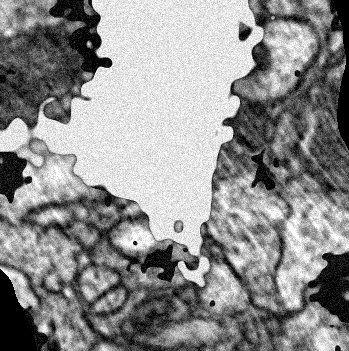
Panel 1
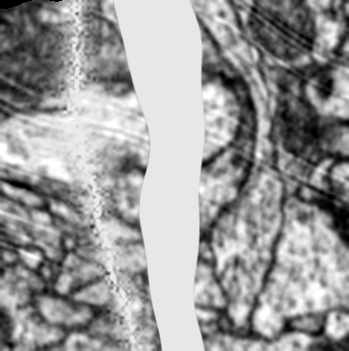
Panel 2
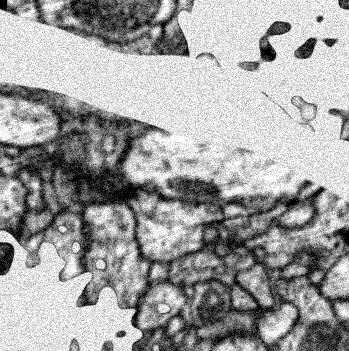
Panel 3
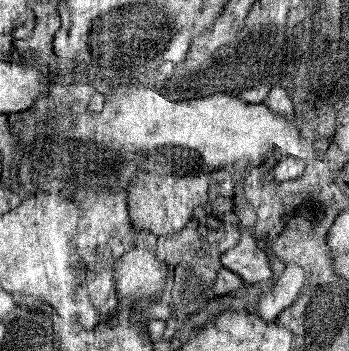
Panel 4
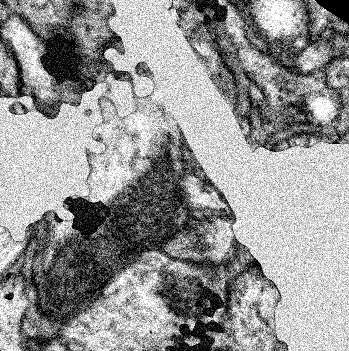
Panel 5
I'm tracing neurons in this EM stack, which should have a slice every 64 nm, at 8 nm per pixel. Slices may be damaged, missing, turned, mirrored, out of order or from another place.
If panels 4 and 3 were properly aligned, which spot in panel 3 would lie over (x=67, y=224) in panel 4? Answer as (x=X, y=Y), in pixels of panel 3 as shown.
(x=89, y=251)

